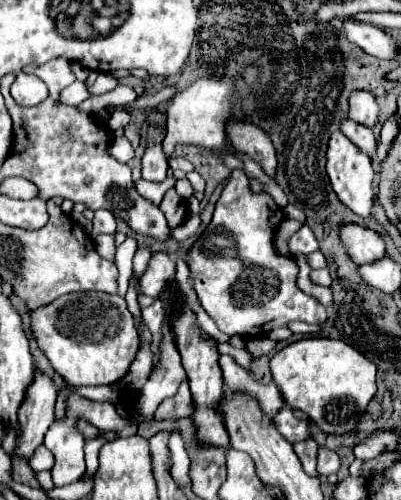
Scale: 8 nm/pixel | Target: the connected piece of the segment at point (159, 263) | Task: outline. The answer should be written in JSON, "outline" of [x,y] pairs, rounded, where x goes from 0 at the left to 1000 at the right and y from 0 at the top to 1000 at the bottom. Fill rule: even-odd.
{"outline":[[[389,504],[374,516],[369,540],[359,544],[359,560],[349,560],[349,584],[374,596],[394,596],[414,560],[439,544],[439,512],[419,504]]]}

